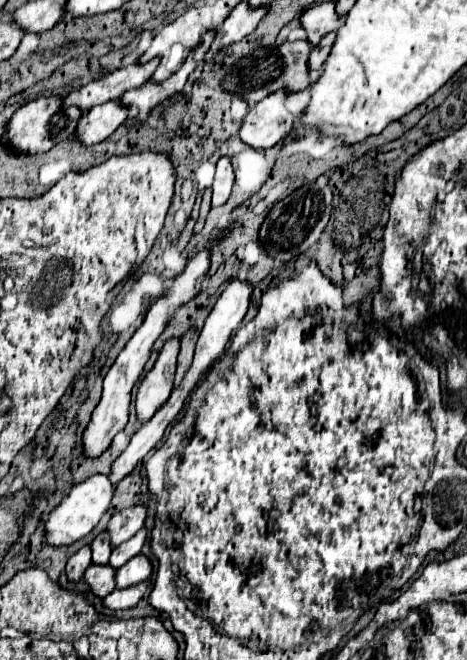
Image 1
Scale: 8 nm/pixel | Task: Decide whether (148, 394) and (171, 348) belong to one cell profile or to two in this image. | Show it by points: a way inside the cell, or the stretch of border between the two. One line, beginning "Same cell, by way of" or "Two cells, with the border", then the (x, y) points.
Same cell, by way of (158, 374)

